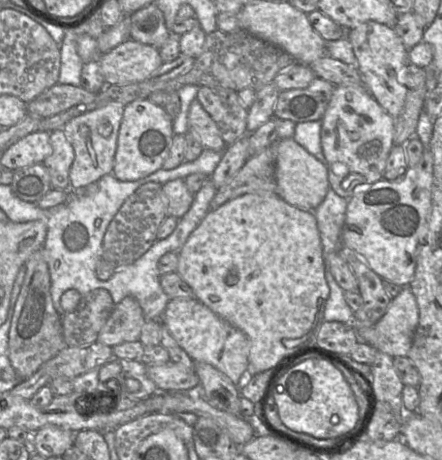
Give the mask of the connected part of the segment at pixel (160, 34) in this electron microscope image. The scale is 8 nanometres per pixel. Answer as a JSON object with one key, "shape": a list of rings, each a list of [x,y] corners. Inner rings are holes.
{"shape":[[[154,2],[130,15],[130,39],[160,49],[170,38],[164,14]]]}

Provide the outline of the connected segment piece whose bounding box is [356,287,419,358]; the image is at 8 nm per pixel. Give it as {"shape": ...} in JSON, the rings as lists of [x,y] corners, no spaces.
{"shape":[[[404,287],[376,324],[356,332],[361,341],[394,358],[408,355],[418,323],[416,298],[409,287]]]}

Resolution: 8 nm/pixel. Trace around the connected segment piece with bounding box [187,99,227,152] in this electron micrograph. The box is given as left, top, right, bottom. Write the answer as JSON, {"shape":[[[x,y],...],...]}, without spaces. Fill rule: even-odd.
{"shape":[[[194,99],[188,111],[188,132],[190,132],[204,149],[224,151],[227,147],[219,129],[210,115],[203,109],[197,99]]]}

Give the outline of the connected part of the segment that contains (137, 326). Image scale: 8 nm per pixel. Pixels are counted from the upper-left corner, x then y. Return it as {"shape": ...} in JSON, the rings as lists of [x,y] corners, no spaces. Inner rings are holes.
{"shape":[[[126,296],[115,305],[110,317],[99,332],[97,341],[110,347],[138,341],[146,322],[137,299],[133,296]]]}

